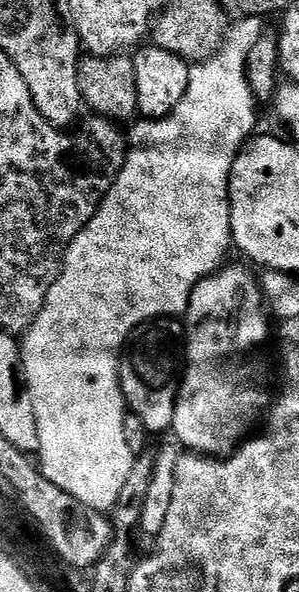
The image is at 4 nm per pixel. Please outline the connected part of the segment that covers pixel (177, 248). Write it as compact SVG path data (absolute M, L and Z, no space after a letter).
M259 16L231 23L226 33L226 39L223 40L216 55L209 56L206 60L195 63L191 67L188 90L184 94L184 98L180 98L180 102L172 110L172 114L159 120L142 118L133 125L135 128L128 132L128 140L131 145L138 144L138 148L131 147L127 151L124 166L117 169L110 188L106 191L106 196L102 199L102 204L96 210L94 217L86 223L84 230L80 230L80 234L76 234L76 238L70 244L61 274L56 278L52 290L48 290L40 314L30 323L20 340L22 373L26 375L26 389L30 391L32 398L38 437L40 438L40 446L36 453L37 459L40 461L40 471L44 474L44 478L48 478L48 482L56 482L56 486L60 486L60 490L68 490L68 494L72 494L72 498L76 498L84 506L103 514L109 513L116 506L116 498L120 498L120 489L124 487L124 481L132 471L136 455L135 449L130 449L130 440L126 437L128 409L126 399L122 396L122 383L118 377L120 353L126 347L126 339L130 337L130 332L136 330L141 324L148 324L152 320L163 318L185 317L192 298L192 290L196 290L196 286L201 280L214 275L219 268L223 267L227 263L226 255L232 252L230 171L239 152L256 132L254 127L258 124L258 104L254 101L254 92L266 102L273 101L274 91L280 83L278 33L274 30L262 32L262 24L264 24L263 19Z

